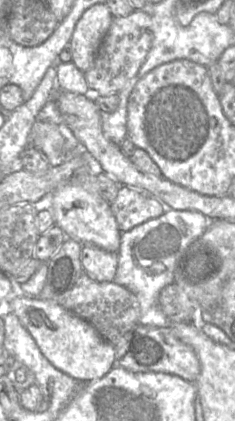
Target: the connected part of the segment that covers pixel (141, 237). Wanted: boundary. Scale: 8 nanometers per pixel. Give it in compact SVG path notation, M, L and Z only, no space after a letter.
M166 209L154 219L122 232L118 250L118 267L113 278L115 283L127 288L138 299L139 324L169 327L170 321L159 305L160 291L174 282L178 261L188 246L208 228L209 218L197 211Z

